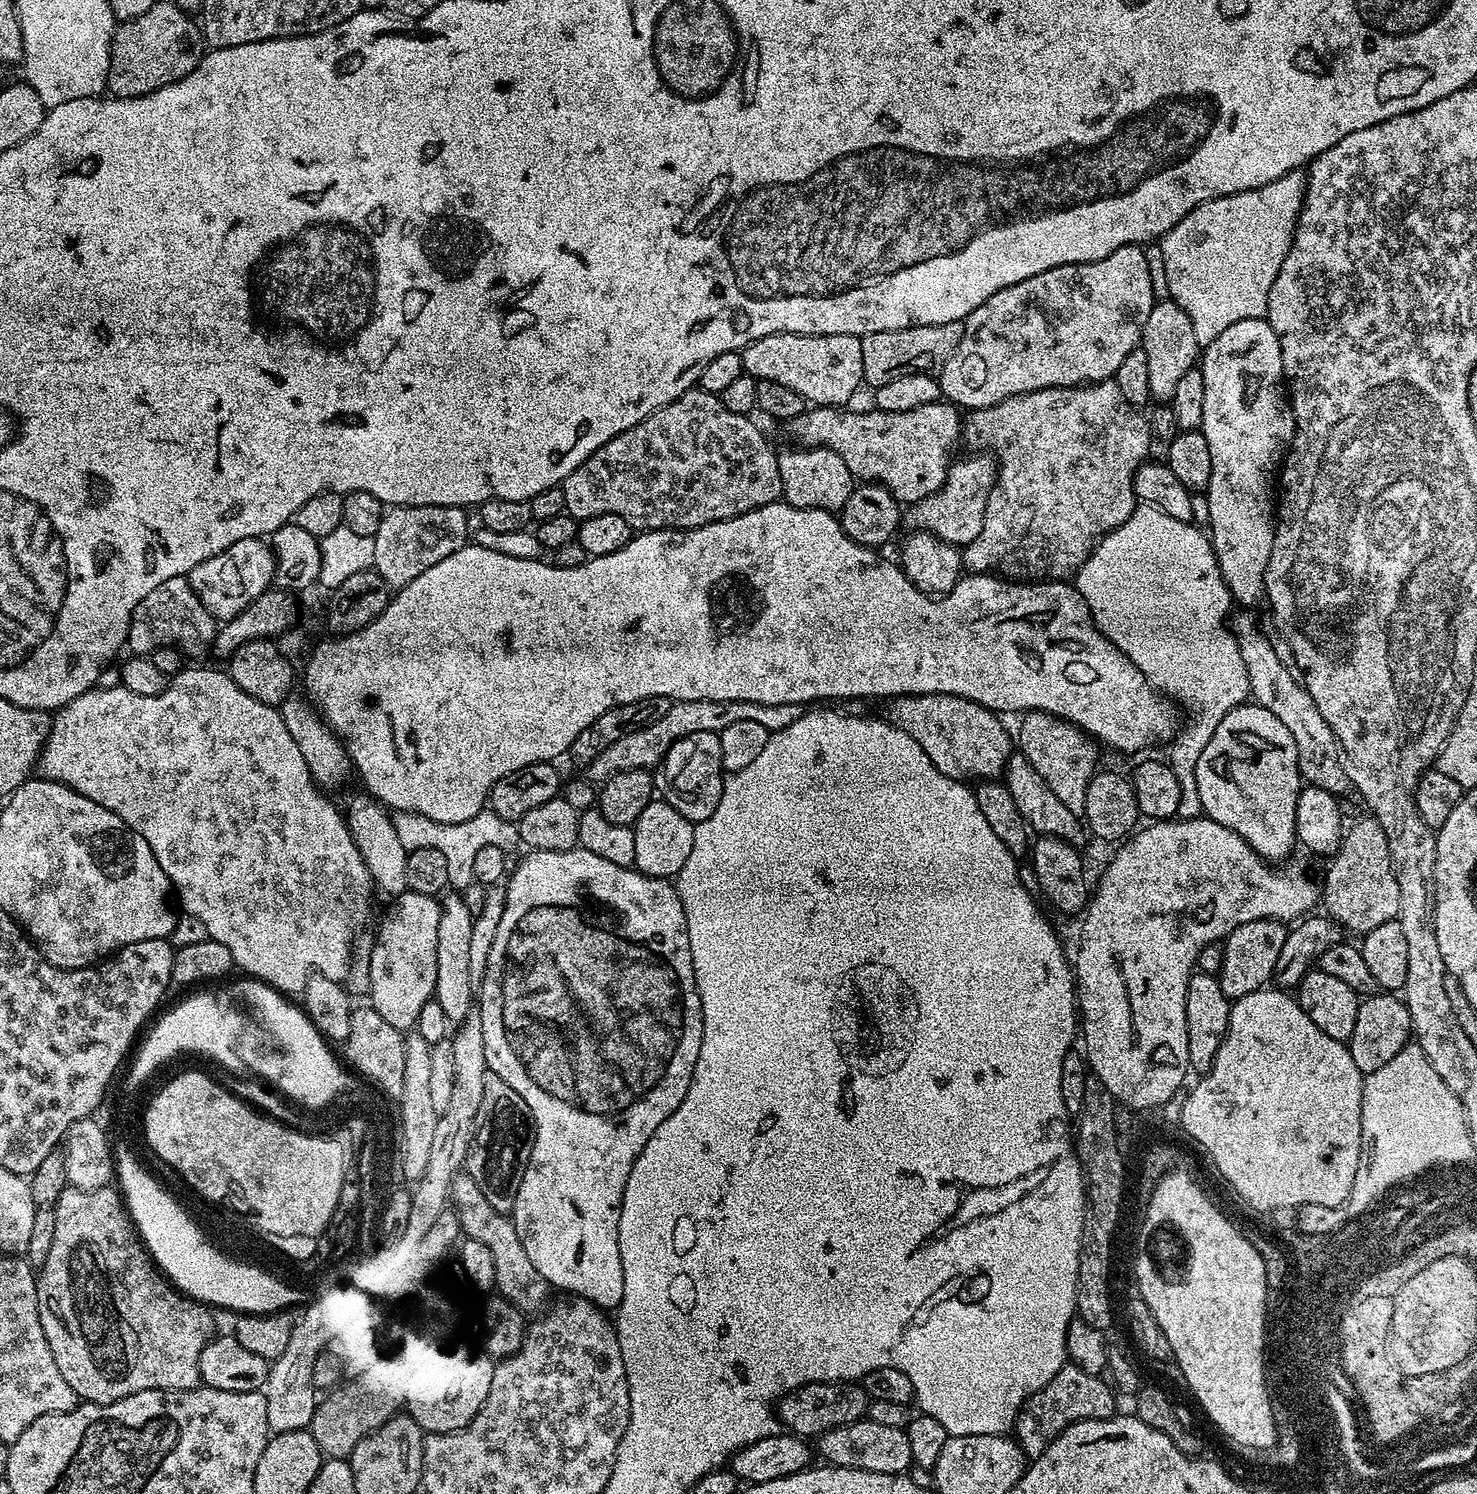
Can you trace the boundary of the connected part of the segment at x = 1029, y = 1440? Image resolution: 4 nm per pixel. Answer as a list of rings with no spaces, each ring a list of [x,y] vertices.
[[[1065,1363],[1064,1368],[1020,1408],[1014,1425],[1014,1439],[1025,1457],[1041,1456],[1070,1425],[1083,1420],[1108,1420],[1117,1415],[1116,1399],[1118,1396],[1113,1385],[1103,1375],[1086,1374],[1086,1370]]]

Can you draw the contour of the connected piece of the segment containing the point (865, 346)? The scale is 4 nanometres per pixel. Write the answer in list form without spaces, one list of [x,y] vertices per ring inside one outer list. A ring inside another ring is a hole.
[[[955,320],[941,324],[915,324],[902,330],[882,330],[861,336],[864,384],[874,390],[906,374],[939,374],[946,366],[950,354],[958,350],[958,342],[962,342],[963,333],[964,321]]]

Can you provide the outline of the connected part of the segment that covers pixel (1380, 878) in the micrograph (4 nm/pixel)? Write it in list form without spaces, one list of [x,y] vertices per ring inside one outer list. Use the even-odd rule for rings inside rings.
[[[1371,814],[1345,831],[1339,848],[1327,864],[1324,884],[1322,880],[1322,908],[1324,904],[1323,911],[1337,920],[1345,933],[1363,934],[1399,917],[1396,865],[1390,858],[1386,834]]]

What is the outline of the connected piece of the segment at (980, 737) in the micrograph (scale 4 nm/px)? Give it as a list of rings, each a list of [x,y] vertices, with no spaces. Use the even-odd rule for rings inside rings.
[[[922,694],[921,696],[898,696],[891,701],[892,704],[886,713],[889,724],[898,730],[906,730],[926,754],[930,754],[930,762],[955,780],[965,782],[979,782],[994,780],[1003,777],[1006,762],[1014,754],[1014,740],[1008,737],[1004,724],[997,713],[991,712],[986,706],[978,702],[970,702],[966,698],[958,698],[954,694]]]

